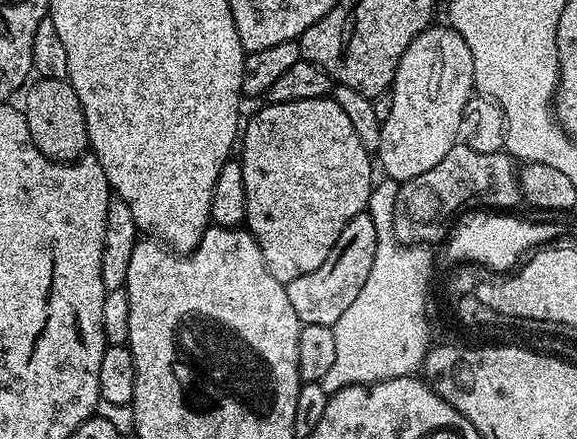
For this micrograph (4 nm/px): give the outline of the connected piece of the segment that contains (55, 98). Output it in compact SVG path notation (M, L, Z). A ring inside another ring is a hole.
M38 78L29 85L29 88L30 93L26 96L24 111L28 122L28 134L32 134L32 142L36 142L36 146L49 160L63 162L77 160L87 151L90 139L88 126L84 122L84 110L80 106L80 98L76 98L76 90L71 86L69 79Z

